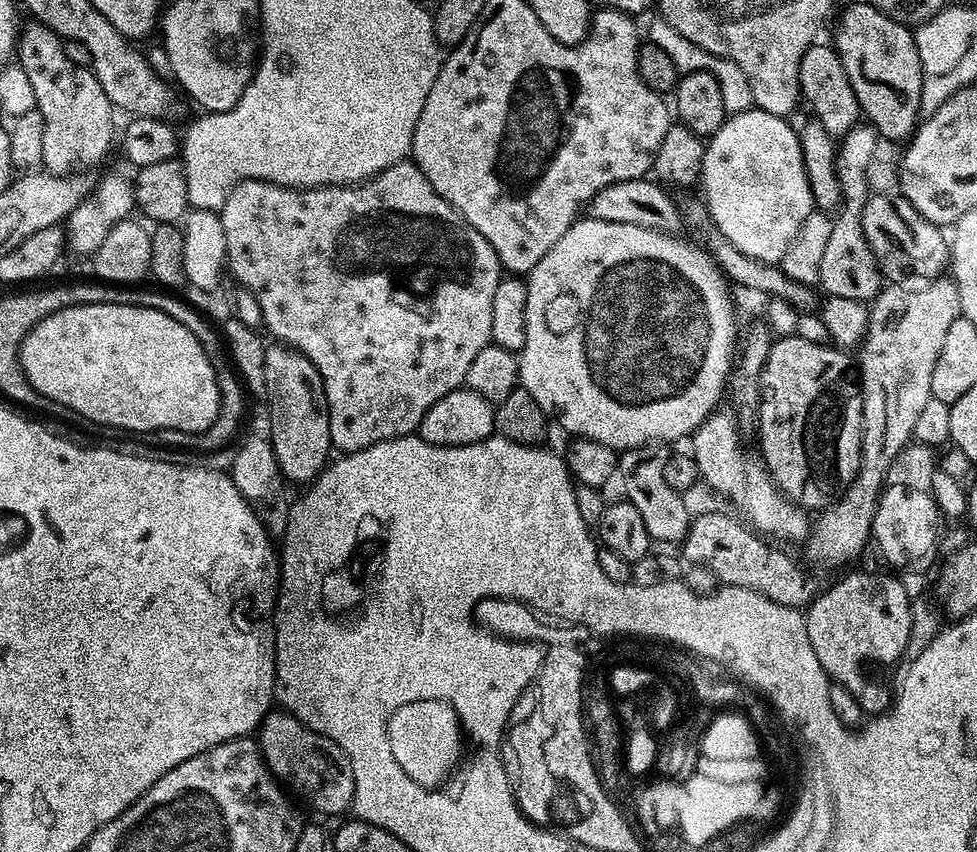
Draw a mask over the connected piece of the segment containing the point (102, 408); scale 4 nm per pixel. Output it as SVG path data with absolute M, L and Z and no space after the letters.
M72 304L57 312L51 312L45 320L38 322L26 334L26 338L20 347L20 365L24 376L30 382L30 386L40 396L44 396L53 405L61 404L72 412L77 412L84 420L92 424L101 424L104 428L121 428L124 432L165 432L166 430L178 430L179 432L195 432L197 434L206 431L216 423L220 413L220 391L216 381L216 371L198 338L182 326L182 322L174 322L170 314L162 314L162 310L154 310L137 304Z

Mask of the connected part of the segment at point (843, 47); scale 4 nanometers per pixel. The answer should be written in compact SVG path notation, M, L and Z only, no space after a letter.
M866 2L852 4L836 24L834 47L867 123L888 140L907 141L922 118L922 62L914 32Z

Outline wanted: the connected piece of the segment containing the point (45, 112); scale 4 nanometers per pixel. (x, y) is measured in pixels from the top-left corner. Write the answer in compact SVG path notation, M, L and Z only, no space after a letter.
M25 23L18 41L18 64L26 70L36 99L35 111L42 114L42 164L55 176L80 174L84 168L100 164L112 148L112 139L117 139L117 109L113 108L102 82L91 67L83 68L66 58L64 40L42 23Z

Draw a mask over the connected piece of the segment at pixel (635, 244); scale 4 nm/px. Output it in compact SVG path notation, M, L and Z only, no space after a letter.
M591 218L577 219L576 223L570 226L570 230L566 230L566 234L562 234L562 238L558 238L558 242L554 242L554 246L550 250L546 250L546 258L542 258L542 262L538 262L538 266L534 266L532 272L527 273L526 283L528 293L526 294L526 342L524 349L519 352L518 359L520 362L520 384L534 398L534 402L538 402L538 406L544 411L549 421L561 424L571 435L576 438L585 440L593 440L594 442L602 442L606 446L623 450L626 448L637 448L643 444L653 442L673 442L672 440L680 440L691 437L698 426L702 426L702 422L707 416L711 416L717 411L720 395L725 395L726 389L730 384L730 377L734 369L734 353L738 348L738 334L736 338L736 316L732 313L732 300L728 297L729 285L726 283L726 277L723 272L716 266L715 260L699 243L691 244L688 240L683 240L683 235L673 234L671 232L659 232L653 228L646 226L631 225L630 222L602 222Z

